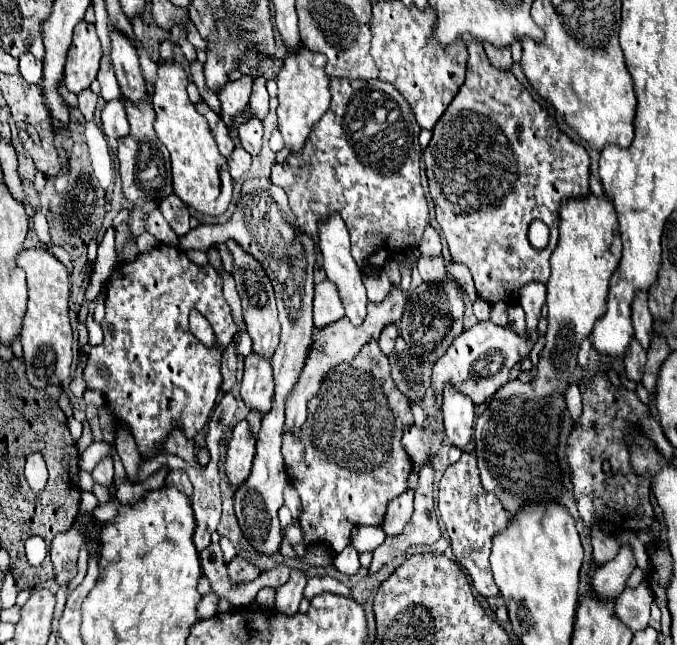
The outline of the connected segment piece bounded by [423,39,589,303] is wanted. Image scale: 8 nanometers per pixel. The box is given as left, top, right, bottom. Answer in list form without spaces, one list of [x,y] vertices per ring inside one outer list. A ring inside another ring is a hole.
[[[469,39],[467,51],[467,79],[437,121],[433,139],[423,153],[429,193],[433,197],[435,219],[447,239],[449,253],[453,261],[469,267],[477,295],[487,303],[517,303],[519,289],[531,281],[547,283],[549,279],[549,257],[559,235],[559,207],[567,197],[589,193],[589,155],[583,145],[575,143],[559,129],[555,117],[531,97],[511,71],[497,69],[489,63],[479,41]],[[533,219],[543,221],[551,229],[549,245],[543,251],[533,249],[527,239],[527,227]]]

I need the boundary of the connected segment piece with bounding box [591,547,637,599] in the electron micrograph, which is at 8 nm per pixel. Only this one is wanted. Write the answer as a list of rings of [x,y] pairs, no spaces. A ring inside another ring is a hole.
[[[621,547],[617,557],[607,565],[599,567],[591,577],[591,591],[599,599],[613,599],[625,589],[625,581],[637,567],[629,547]]]

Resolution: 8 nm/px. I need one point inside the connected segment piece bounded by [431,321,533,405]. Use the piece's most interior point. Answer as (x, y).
(478, 362)

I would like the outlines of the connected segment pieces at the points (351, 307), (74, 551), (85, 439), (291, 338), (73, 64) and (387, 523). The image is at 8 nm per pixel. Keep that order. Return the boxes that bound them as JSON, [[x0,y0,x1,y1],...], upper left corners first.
[[317,213,367,323],[49,525,83,585],[76,420,93,453],[179,177,317,435],[65,21,101,95],[383,489,413,535]]

